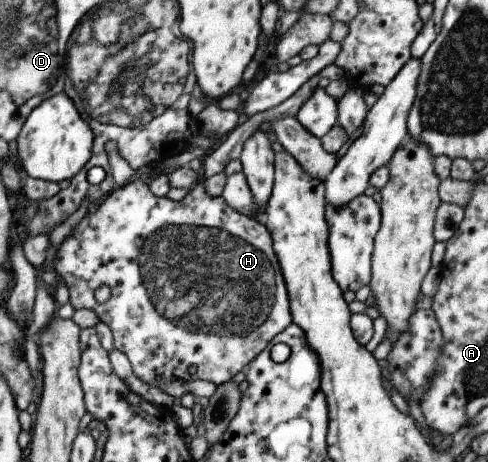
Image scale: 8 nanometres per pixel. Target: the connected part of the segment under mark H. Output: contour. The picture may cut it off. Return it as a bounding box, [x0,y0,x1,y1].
[54,176,292,386]

